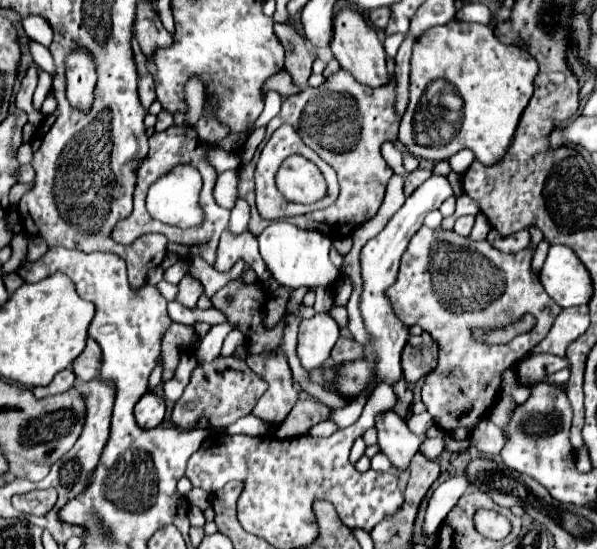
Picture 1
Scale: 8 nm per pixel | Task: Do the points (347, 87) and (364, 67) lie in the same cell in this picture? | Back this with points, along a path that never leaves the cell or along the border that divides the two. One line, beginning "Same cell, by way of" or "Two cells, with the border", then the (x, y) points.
Two cells, with the border (341, 68), (347, 69), (347, 72), (350, 72), (351, 76), (354, 76), (355, 80), (358, 80), (360, 83), (374, 87)

